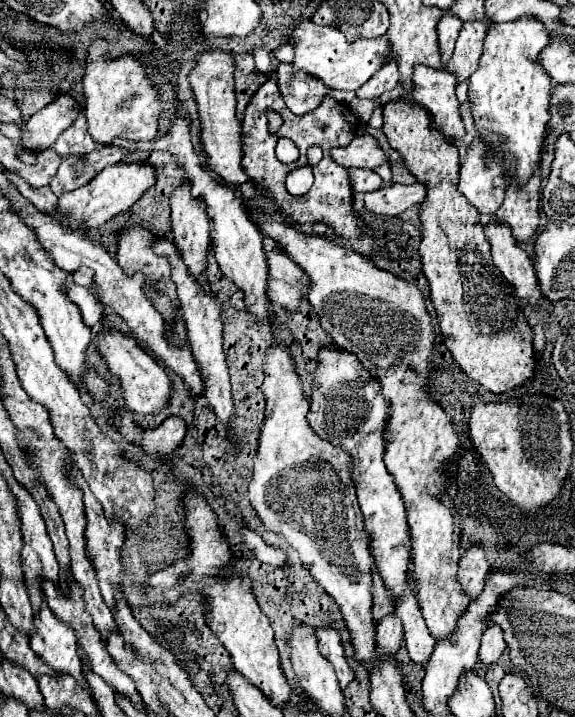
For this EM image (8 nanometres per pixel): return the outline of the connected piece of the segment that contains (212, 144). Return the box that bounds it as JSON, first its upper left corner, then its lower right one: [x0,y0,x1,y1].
[189,51,249,187]

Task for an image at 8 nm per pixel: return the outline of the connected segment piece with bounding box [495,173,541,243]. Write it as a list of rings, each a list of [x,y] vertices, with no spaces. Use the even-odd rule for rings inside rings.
[[[537,173],[535,177],[531,177],[531,181],[527,183],[527,189],[523,189],[523,193],[519,193],[519,189],[509,187],[505,191],[503,205],[495,213],[499,219],[503,219],[511,227],[513,237],[519,243],[525,243],[527,239],[531,239],[537,233],[539,185],[541,185],[541,177]]]

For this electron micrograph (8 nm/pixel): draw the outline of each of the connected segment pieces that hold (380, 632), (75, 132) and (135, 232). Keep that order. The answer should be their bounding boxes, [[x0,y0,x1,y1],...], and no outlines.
[[377,613,403,653],[53,115,111,159],[117,225,177,299]]

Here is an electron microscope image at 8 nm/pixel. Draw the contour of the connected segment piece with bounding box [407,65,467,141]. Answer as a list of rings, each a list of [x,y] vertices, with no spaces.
[[[417,65],[413,73],[413,93],[407,97],[429,111],[435,127],[449,141],[461,141],[467,135],[459,113],[455,85],[457,77],[453,73]]]

